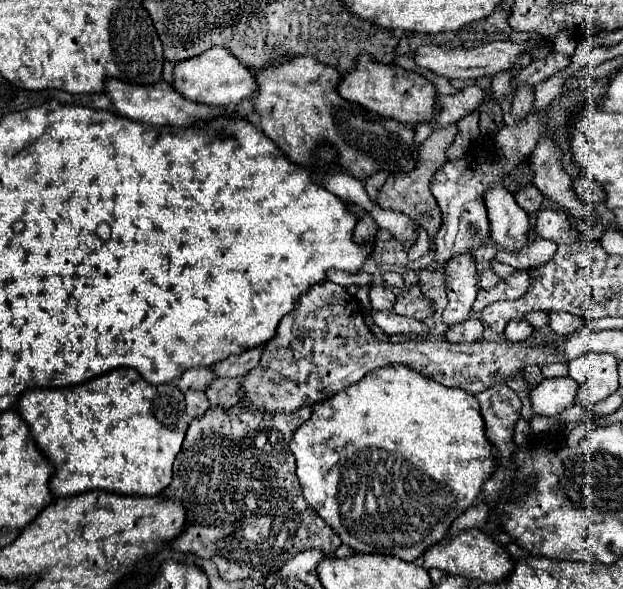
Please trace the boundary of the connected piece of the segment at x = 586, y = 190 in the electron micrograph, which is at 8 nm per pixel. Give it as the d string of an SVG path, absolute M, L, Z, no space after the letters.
M588 174L578 176L572 182L572 190L586 204L602 204L602 202L606 202L604 188L600 184L596 184L596 180L592 176L588 176Z

